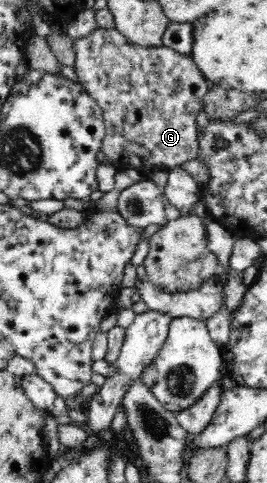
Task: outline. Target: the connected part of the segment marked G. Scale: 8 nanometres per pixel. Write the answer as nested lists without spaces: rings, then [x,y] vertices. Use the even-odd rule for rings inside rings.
[[[99,27],[89,36],[76,39],[75,50],[75,72],[90,98],[100,107],[106,126],[101,150],[117,170],[135,168],[139,171],[143,166],[155,166],[162,173],[197,158],[197,112],[212,85],[191,56],[163,45],[144,47],[133,44],[116,27]]]

